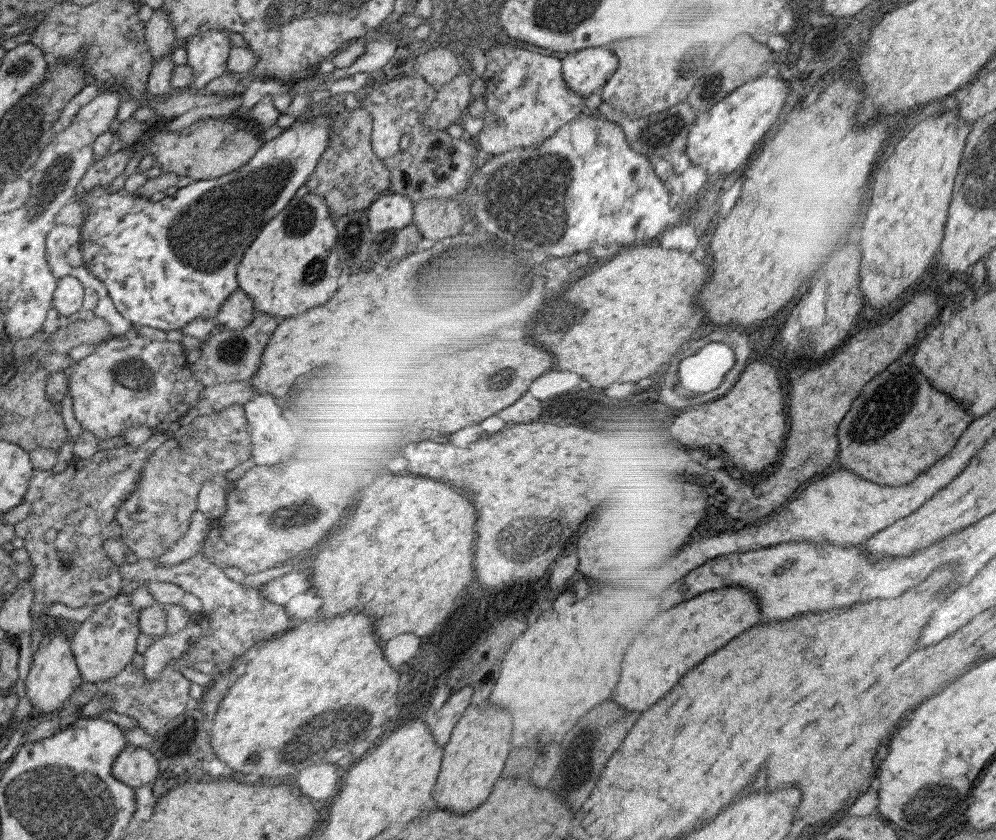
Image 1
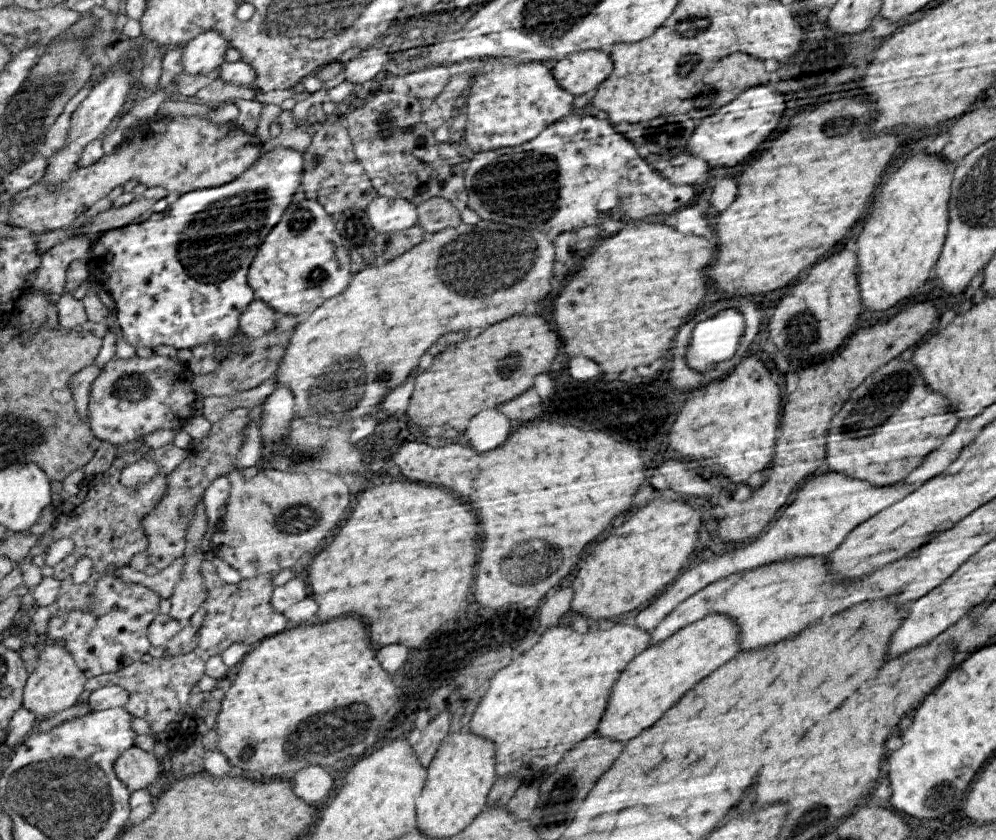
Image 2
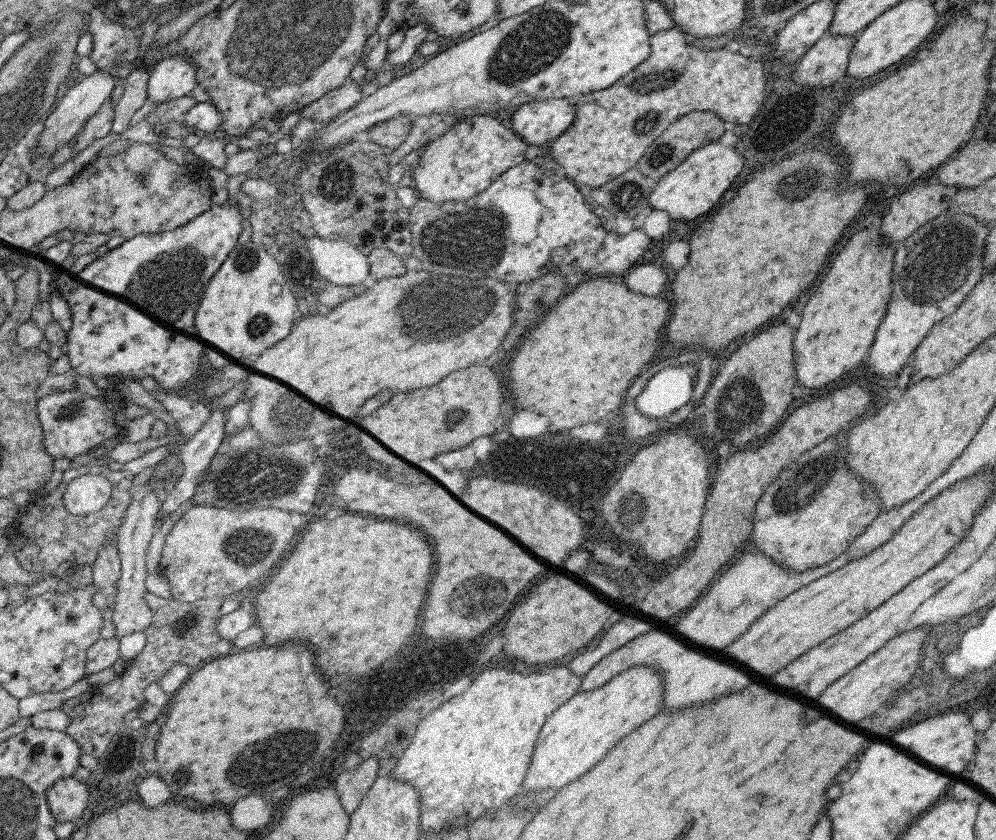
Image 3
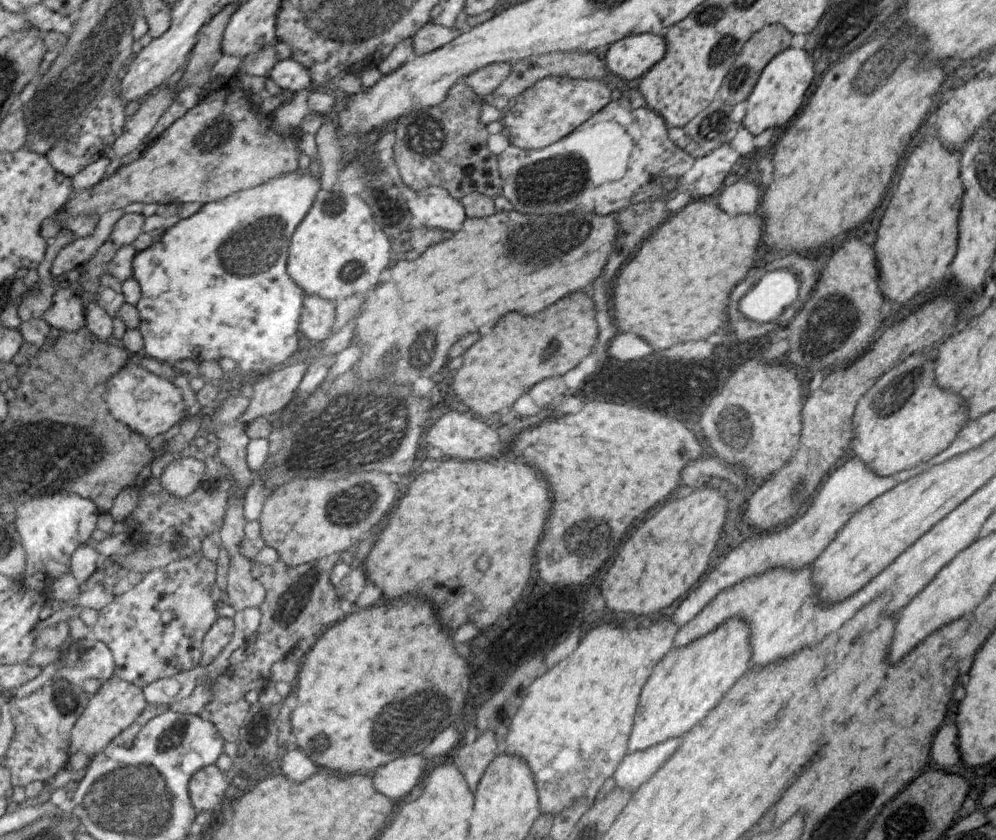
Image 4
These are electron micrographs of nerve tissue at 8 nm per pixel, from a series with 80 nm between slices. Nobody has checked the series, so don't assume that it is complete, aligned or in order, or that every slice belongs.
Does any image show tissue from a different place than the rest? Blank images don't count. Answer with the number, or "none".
none

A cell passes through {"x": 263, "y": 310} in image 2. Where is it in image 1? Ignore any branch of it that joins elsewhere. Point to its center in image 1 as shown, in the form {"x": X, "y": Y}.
{"x": 236, "y": 310}

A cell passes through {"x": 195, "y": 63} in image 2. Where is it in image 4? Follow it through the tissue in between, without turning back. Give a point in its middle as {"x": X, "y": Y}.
{"x": 251, "y": 26}

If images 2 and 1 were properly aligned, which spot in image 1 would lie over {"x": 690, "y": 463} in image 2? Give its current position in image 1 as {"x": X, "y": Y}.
{"x": 688, "y": 458}

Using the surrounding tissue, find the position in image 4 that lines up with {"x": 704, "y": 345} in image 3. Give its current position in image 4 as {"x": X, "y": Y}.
{"x": 791, "y": 259}

